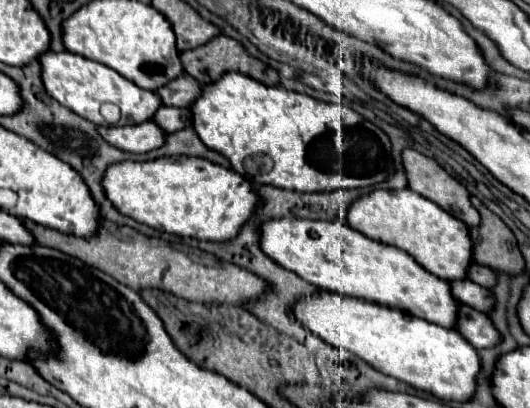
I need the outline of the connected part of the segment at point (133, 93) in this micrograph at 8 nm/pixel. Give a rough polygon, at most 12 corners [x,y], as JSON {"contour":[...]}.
{"contour":[[65,52],[39,56],[51,98],[107,126],[103,102],[117,124],[151,120],[161,106],[99,62]]}

